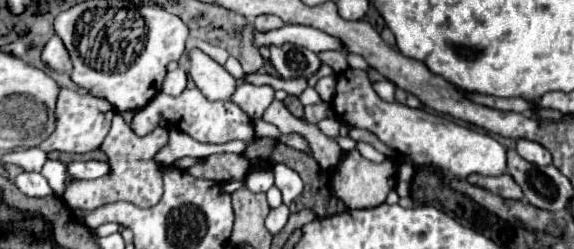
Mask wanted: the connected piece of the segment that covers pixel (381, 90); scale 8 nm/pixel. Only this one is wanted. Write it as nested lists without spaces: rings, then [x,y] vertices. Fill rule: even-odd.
[[[379,81],[379,83],[373,83],[373,89],[375,89],[375,93],[377,93],[383,101],[387,101],[387,103],[393,103],[393,101],[395,101],[395,97],[393,97],[395,85],[393,85],[391,81]]]

